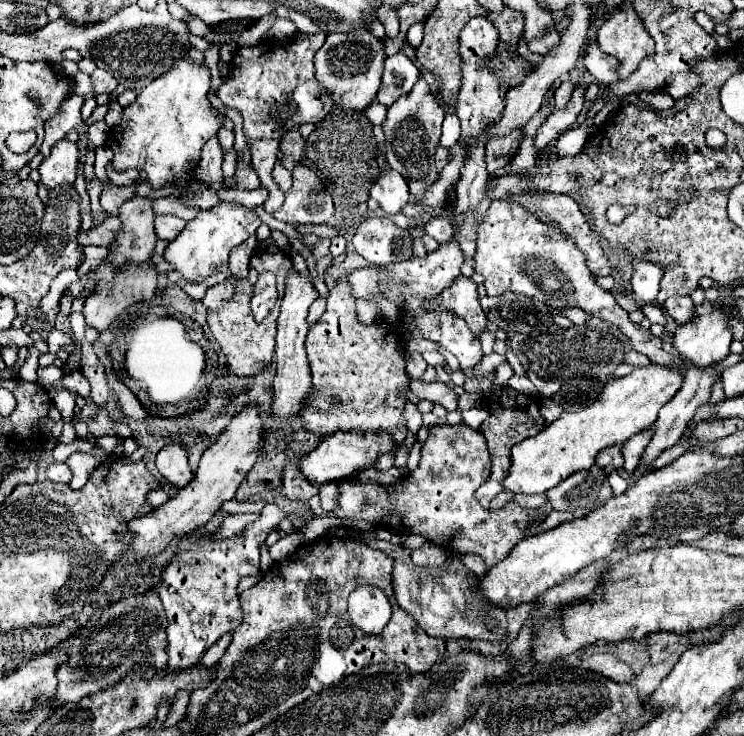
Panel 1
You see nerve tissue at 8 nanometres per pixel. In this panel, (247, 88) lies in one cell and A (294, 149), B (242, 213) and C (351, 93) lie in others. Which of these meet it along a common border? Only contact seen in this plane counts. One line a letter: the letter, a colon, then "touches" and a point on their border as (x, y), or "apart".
A: touches (288, 130)
B: apart
C: touches (315, 75)

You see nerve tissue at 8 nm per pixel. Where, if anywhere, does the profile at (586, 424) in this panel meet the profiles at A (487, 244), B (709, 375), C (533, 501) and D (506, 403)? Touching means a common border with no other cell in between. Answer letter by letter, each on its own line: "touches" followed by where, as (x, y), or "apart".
A: touches (665, 366)
B: touches (672, 397)
C: touches (530, 494)
D: touches (511, 454)

